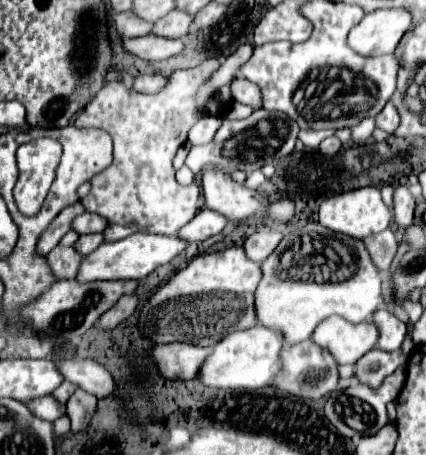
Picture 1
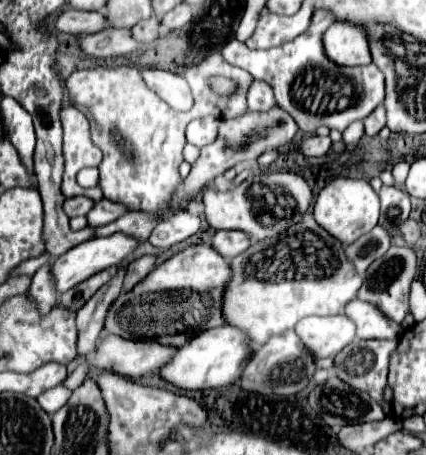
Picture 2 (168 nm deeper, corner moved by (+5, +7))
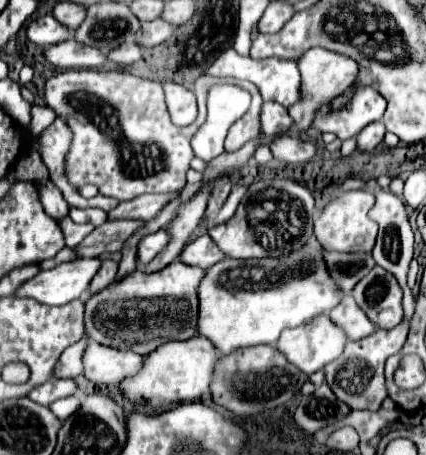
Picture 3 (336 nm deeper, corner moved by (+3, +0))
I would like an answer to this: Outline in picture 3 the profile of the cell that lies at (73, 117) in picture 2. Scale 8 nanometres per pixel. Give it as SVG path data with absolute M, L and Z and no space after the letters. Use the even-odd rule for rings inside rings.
M55 118L54 122L38 135L39 154L49 170L50 180L63 192L63 198L69 206L75 208L101 208L105 212L113 210L119 202L113 198L97 196L97 198L83 198L77 188L69 182L65 158L71 148L73 132L63 118Z

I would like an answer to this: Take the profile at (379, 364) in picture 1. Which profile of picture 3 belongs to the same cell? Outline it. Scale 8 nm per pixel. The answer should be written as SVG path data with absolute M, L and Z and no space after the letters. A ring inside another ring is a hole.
M403 320L399 326L391 328L391 330L379 330L373 336L367 336L367 340L359 340L359 342L347 342L345 352L333 360L331 364L325 366L325 374L327 374L327 382L333 388L333 392L337 394L339 400L345 400L345 404L349 404L353 410L373 410L377 412L383 404L383 400L387 398L387 388L385 388L385 376L383 376L383 366L385 360L399 352L405 338L409 332L409 322Z

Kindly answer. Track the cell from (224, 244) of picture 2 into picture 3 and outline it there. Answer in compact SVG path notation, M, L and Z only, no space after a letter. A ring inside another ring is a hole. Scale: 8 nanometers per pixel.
M209 234L199 236L191 244L187 244L181 252L181 262L191 264L191 266L201 266L201 268L211 268L213 264L221 262L223 258L227 258L227 256L217 248L217 244L213 244Z

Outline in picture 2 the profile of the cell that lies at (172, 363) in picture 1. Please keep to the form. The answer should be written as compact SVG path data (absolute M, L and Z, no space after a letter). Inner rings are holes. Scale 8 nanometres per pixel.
M103 335L93 357L87 359L87 367L119 373L123 377L141 377L157 373L173 353L173 347L165 347L155 341L131 341L119 335Z

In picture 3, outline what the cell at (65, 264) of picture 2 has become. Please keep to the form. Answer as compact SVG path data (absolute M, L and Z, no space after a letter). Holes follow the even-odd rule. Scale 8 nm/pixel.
M75 258L51 270L41 270L33 280L29 280L29 284L21 286L17 296L35 298L39 304L47 306L63 306L87 292L101 262L101 258Z

